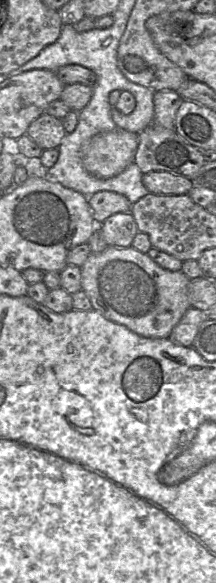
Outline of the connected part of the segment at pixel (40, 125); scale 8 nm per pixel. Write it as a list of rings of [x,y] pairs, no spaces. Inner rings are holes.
[[[43,113],[28,127],[26,134],[42,149],[55,149],[66,135],[62,120]]]

